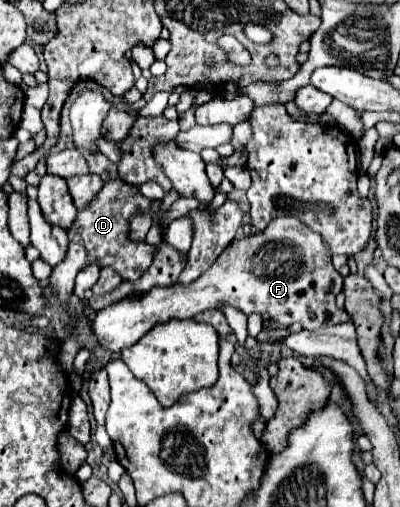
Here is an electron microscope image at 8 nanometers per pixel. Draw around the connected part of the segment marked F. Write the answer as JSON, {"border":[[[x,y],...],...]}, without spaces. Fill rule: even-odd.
{"border":[[[277,217],[261,233],[235,239],[217,257],[217,261],[199,279],[189,285],[175,283],[171,287],[153,287],[139,299],[121,299],[95,317],[91,329],[93,339],[109,351],[121,351],[137,343],[157,323],[169,319],[191,319],[207,309],[231,305],[245,315],[267,313],[279,325],[301,323],[313,331],[345,323],[351,317],[339,309],[335,297],[343,289],[343,277],[333,269],[331,251],[319,233],[311,231],[297,217]]]}

